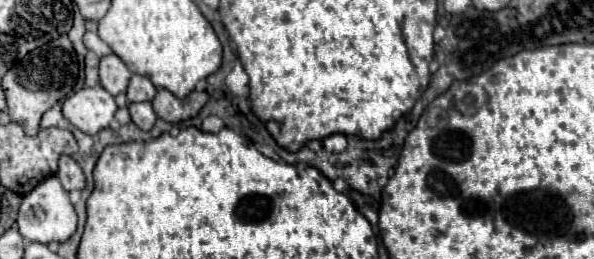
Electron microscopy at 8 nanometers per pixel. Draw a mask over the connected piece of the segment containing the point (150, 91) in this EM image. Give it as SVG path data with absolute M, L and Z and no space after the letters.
M132 75L128 91L126 91L126 97L128 97L130 103L134 103L134 101L152 101L154 95L156 95L156 87L152 85L150 79L146 79L142 75Z

